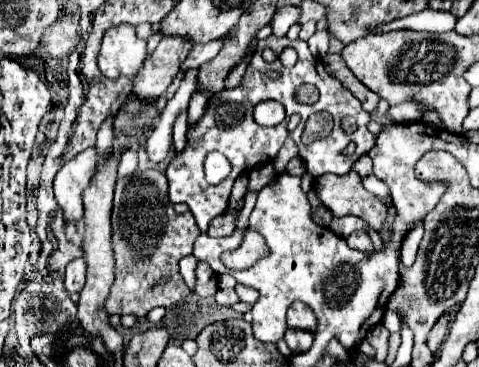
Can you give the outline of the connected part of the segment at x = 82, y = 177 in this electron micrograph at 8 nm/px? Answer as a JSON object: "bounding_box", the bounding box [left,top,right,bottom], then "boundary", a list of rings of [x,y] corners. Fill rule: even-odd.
{"bounding_box":[54,148,96,222],"boundary":[[[94,148],[80,152],[76,158],[66,162],[60,172],[56,174],[54,188],[56,200],[64,210],[66,222],[80,220],[84,206],[82,206],[82,190],[90,184],[92,172],[96,168],[96,152]]]}

